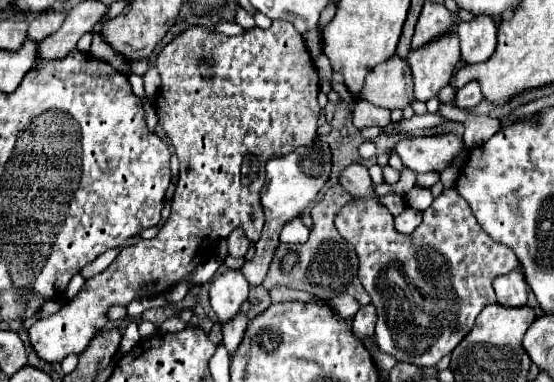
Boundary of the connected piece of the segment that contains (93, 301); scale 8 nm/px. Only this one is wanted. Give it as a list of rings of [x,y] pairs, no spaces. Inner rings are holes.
[[[272,21],[270,29],[252,27],[242,35],[228,37],[204,27],[188,27],[176,35],[156,57],[156,69],[162,77],[162,85],[154,95],[154,107],[158,123],[164,127],[174,151],[180,159],[180,177],[176,193],[172,197],[172,211],[166,223],[160,227],[154,239],[140,239],[132,247],[124,247],[120,255],[100,275],[86,279],[80,293],[66,301],[60,311],[38,319],[30,329],[30,343],[40,359],[58,363],[66,355],[80,355],[86,343],[106,327],[108,309],[114,305],[128,307],[136,299],[164,295],[178,283],[192,277],[194,269],[212,259],[218,251],[218,243],[226,239],[234,229],[242,229],[250,243],[256,243],[264,227],[264,209],[260,203],[260,191],[266,183],[264,167],[272,157],[284,157],[300,145],[310,145],[316,137],[320,105],[320,77],[306,49],[304,37],[288,21]],[[206,65],[210,77],[200,75],[200,67]],[[246,155],[256,155],[260,169],[256,181],[244,187],[240,183],[240,167]]]

